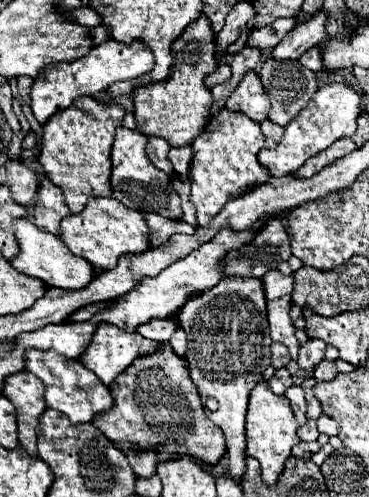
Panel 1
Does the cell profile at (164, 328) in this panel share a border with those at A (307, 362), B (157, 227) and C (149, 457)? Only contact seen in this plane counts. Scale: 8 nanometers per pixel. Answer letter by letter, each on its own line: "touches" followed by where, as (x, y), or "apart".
A: apart
B: apart
C: apart

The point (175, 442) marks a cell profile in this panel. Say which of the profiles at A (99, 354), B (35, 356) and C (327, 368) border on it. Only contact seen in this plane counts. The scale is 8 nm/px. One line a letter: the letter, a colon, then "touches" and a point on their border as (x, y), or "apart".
A: touches (133, 362)
B: touches (110, 407)
C: apart

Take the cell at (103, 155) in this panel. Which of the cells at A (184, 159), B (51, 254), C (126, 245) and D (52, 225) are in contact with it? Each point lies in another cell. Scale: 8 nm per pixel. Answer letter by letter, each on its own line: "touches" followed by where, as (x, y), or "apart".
A: apart
B: apart
C: touches (87, 202)
D: touches (62, 192)

